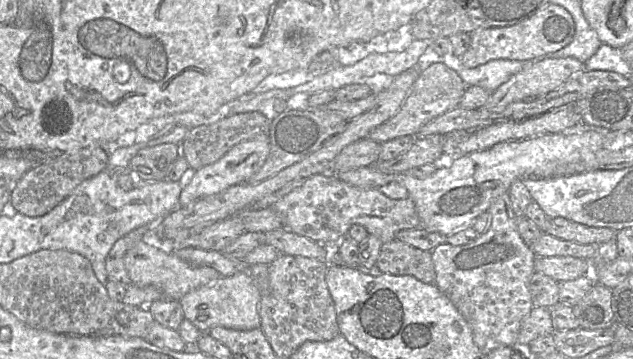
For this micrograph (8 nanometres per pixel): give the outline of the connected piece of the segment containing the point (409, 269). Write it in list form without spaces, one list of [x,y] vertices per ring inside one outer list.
[[[396,239],[382,244],[375,266],[382,273],[412,275],[428,284],[434,284],[436,279],[431,251],[412,247]]]

